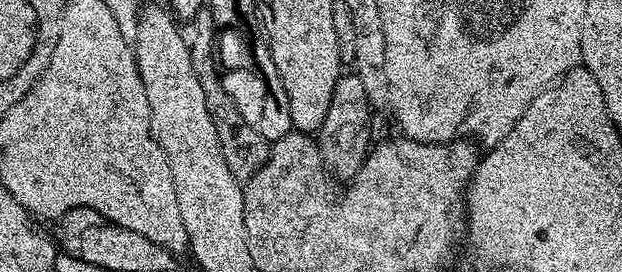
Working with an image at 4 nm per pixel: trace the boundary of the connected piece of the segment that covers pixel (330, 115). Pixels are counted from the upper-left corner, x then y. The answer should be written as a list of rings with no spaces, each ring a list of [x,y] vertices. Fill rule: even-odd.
[[[345,72],[338,79],[338,83],[334,83],[330,111],[326,111],[326,119],[318,130],[318,144],[324,160],[324,168],[333,178],[351,179],[364,165],[370,152],[368,140],[372,137],[372,116],[374,110],[366,99],[362,79],[358,79],[355,72]]]

